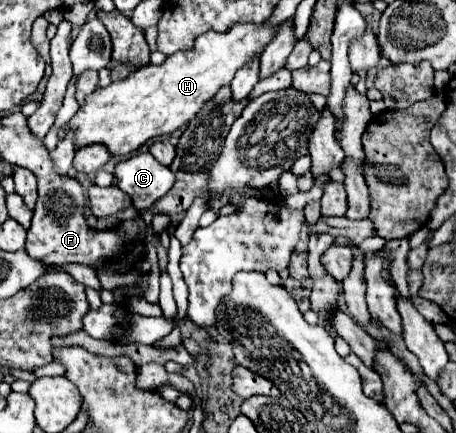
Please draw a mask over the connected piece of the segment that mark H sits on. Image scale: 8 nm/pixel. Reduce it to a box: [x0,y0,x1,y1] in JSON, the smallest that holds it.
[66,21,282,157]

